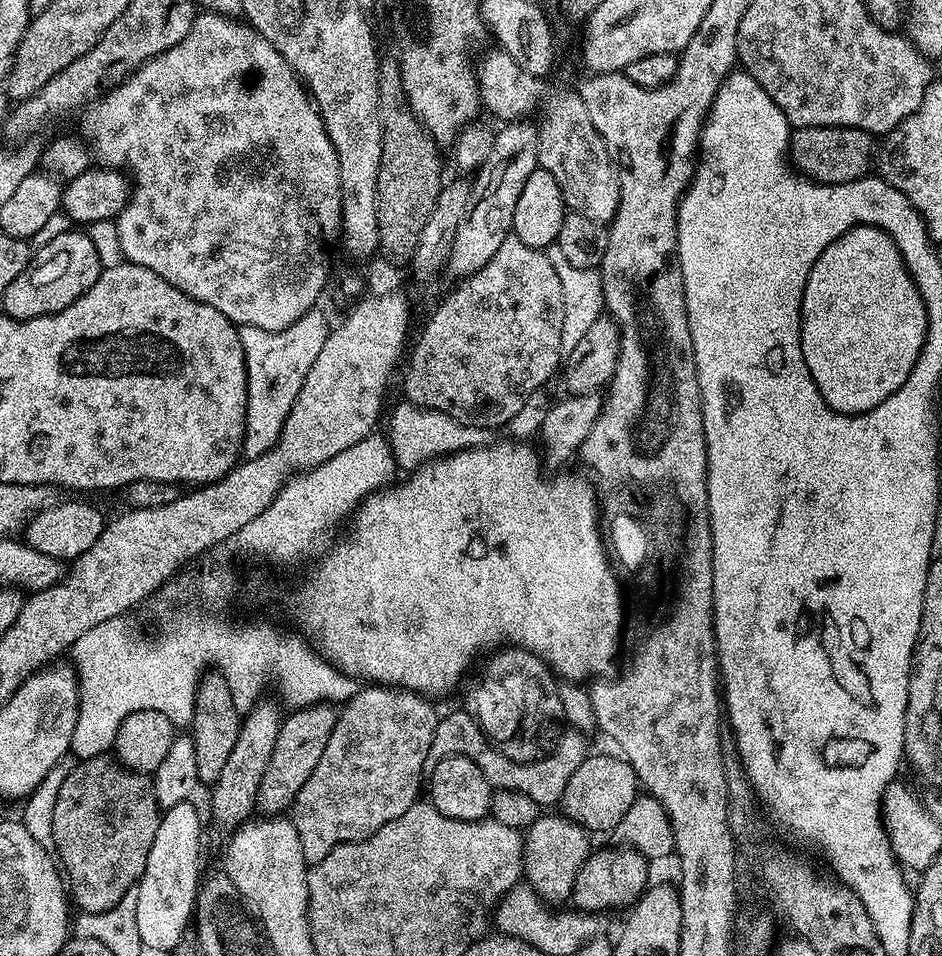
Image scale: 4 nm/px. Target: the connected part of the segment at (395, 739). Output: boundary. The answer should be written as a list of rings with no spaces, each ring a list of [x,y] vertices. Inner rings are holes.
[[[364,686],[339,709],[334,722],[334,730],[330,730],[330,742],[326,742],[326,750],[322,750],[322,758],[318,761],[318,766],[314,766],[314,774],[310,774],[310,778],[306,778],[302,790],[298,790],[296,801],[290,809],[292,825],[298,830],[298,838],[302,842],[305,864],[311,866],[322,862],[322,858],[326,858],[328,851],[331,848],[337,848],[339,844],[354,844],[357,840],[365,840],[367,836],[372,836],[378,830],[382,830],[382,826],[386,826],[386,822],[394,822],[394,818],[398,818],[398,814],[406,814],[406,810],[410,810],[410,806],[417,803],[419,796],[416,795],[422,792],[422,785],[426,780],[424,770],[426,754],[430,754],[430,742],[434,742],[434,730],[438,719],[438,712],[432,709],[432,704],[433,701],[425,698],[421,693],[409,692],[399,686]]]

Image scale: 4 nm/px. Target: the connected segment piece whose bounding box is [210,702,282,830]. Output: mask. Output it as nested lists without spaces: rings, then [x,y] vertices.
[[[267,702],[257,704],[243,717],[238,742],[234,742],[234,750],[230,750],[230,759],[226,761],[226,767],[222,769],[222,774],[218,774],[215,784],[210,788],[212,820],[218,827],[235,830],[253,815],[258,782],[266,772],[266,762],[270,762],[270,754],[274,754],[274,744],[278,738],[281,719],[282,712]]]

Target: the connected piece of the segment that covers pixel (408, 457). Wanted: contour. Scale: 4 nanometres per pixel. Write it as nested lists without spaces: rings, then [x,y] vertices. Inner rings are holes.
[[[401,402],[393,410],[392,417],[388,420],[388,432],[386,431],[388,445],[392,447],[392,456],[400,470],[415,470],[437,456],[448,456],[452,452],[461,452],[463,448],[481,447],[489,441],[488,436],[487,429],[463,424],[458,422],[458,418],[450,418],[450,414],[407,402]]]

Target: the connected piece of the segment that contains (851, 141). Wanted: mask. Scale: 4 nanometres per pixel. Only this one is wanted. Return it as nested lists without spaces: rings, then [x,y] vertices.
[[[814,126],[813,128],[796,128],[790,141],[790,152],[795,163],[811,179],[820,184],[845,184],[861,180],[869,175],[874,164],[873,133],[863,128],[847,128],[846,126]]]

